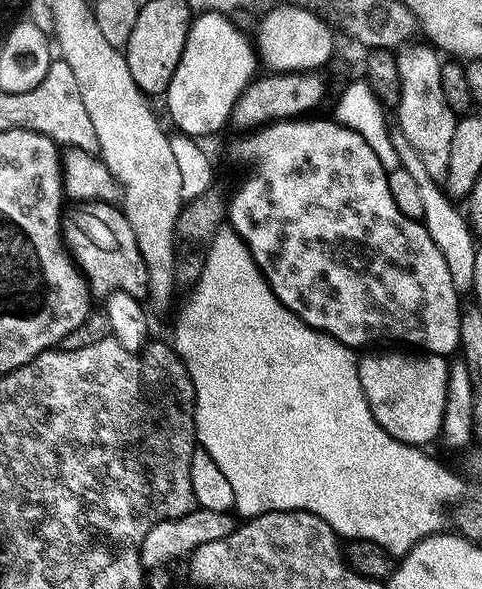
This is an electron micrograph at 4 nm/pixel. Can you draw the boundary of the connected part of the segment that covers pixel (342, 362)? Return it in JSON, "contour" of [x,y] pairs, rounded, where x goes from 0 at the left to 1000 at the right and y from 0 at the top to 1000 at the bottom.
{"contour":[[[459,392],[442,401],[419,467],[396,486],[392,497],[398,499],[390,504],[390,520],[365,552],[361,591],[390,625],[407,666],[407,745],[413,761],[434,769],[436,779],[452,789],[452,798],[461,800],[461,806],[477,820],[479,832],[485,834],[485,864],[500,879],[533,878],[571,864],[624,864],[676,881],[676,888],[685,888],[685,895],[707,913],[774,919],[822,949],[846,941],[876,913],[900,912],[923,896],[934,878],[934,859],[965,842],[961,820],[925,791],[886,776],[873,757],[844,756],[838,749],[817,745],[780,716],[747,655],[743,606],[741,601],[730,601],[737,599],[732,587],[714,586],[701,576],[643,557],[633,545],[608,535],[568,501],[539,455],[531,452],[523,428],[492,396]]]}

